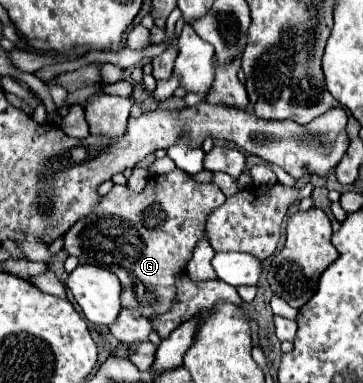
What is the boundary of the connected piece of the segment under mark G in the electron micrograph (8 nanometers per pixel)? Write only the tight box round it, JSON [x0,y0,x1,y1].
[64,169,226,319]

